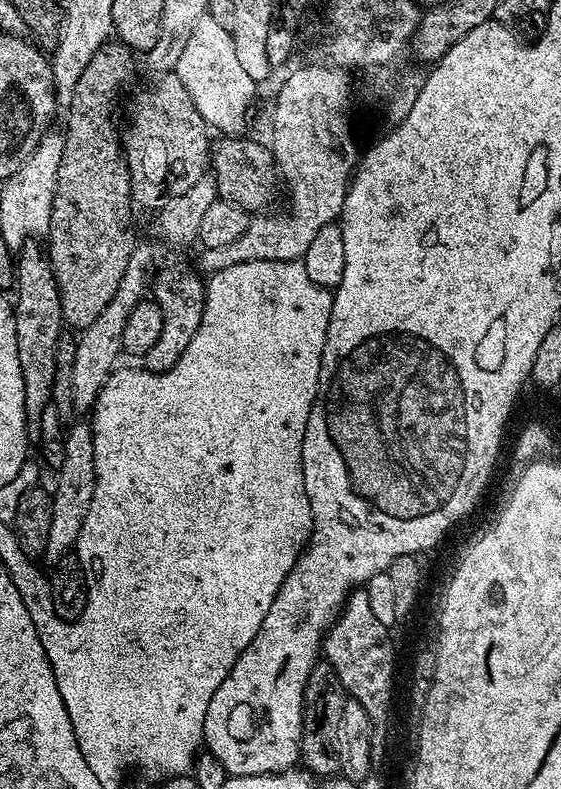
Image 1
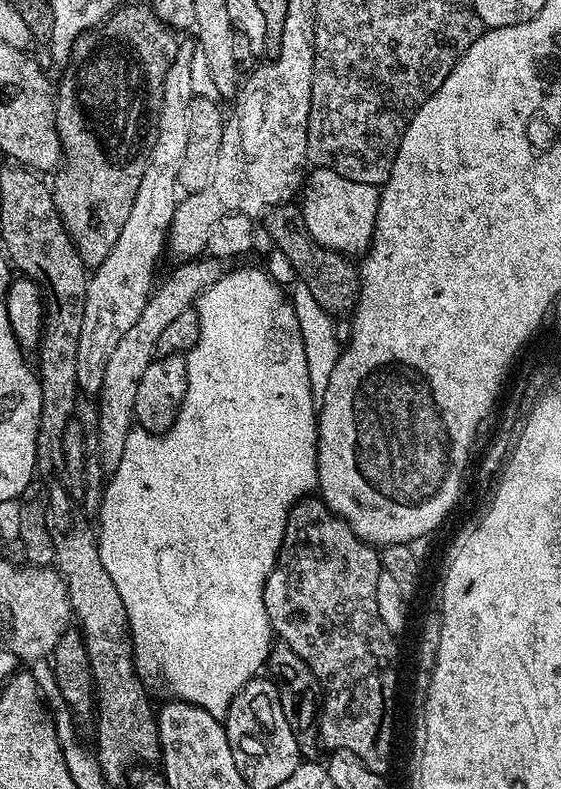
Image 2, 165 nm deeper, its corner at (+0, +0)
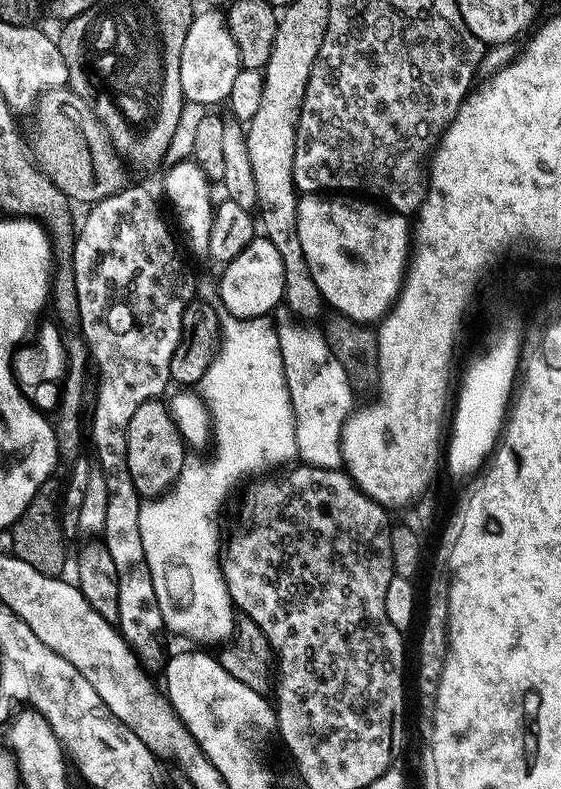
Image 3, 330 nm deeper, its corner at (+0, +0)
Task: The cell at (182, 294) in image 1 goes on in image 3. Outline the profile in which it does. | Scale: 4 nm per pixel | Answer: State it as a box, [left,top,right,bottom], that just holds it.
[126,399,184,498]

